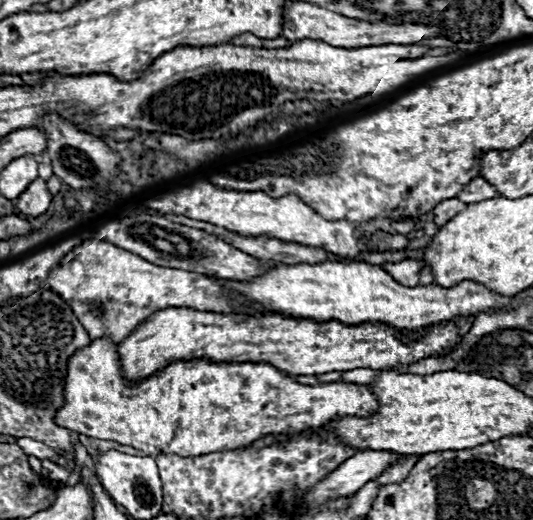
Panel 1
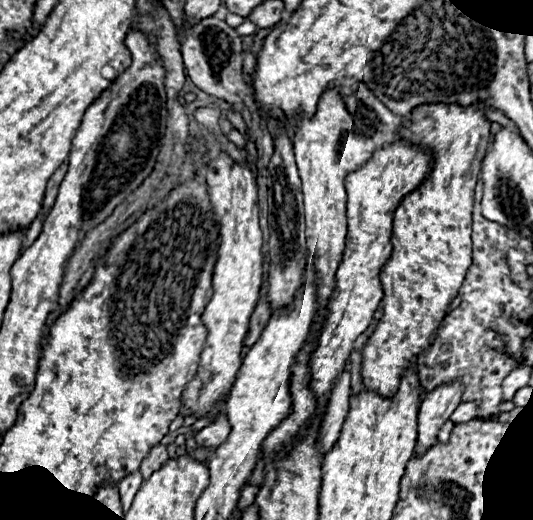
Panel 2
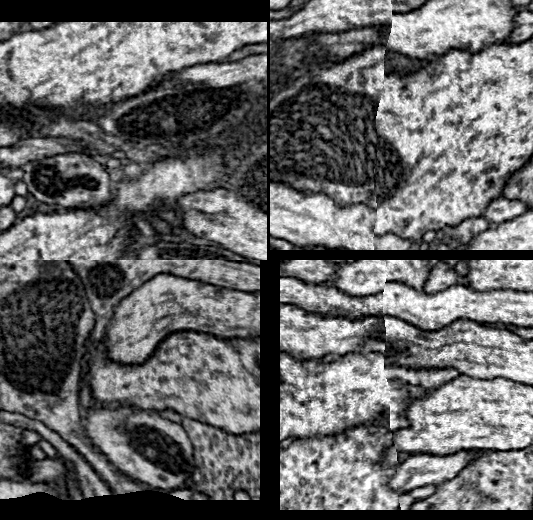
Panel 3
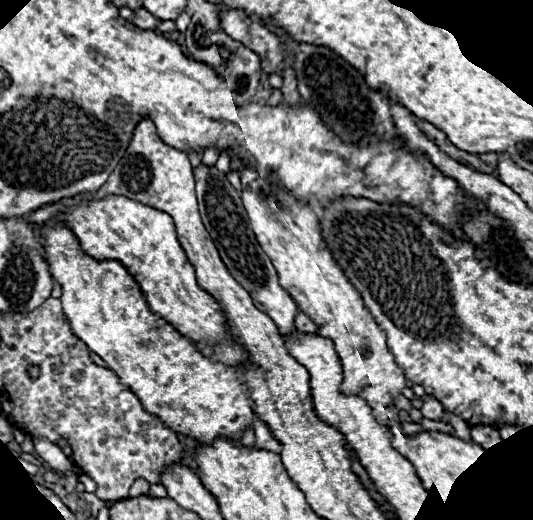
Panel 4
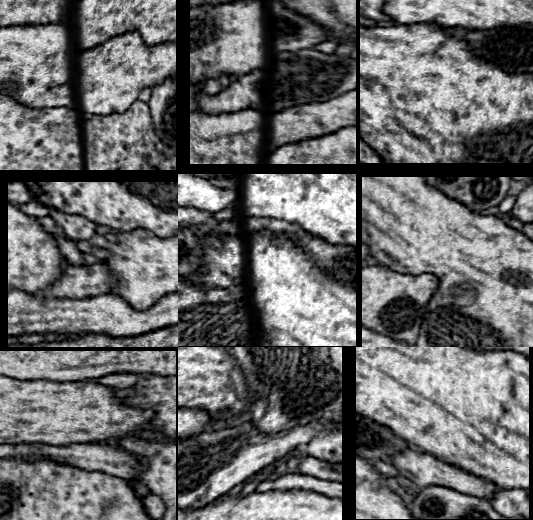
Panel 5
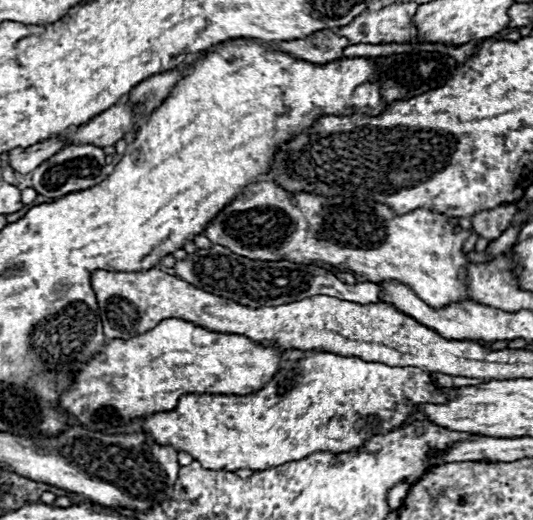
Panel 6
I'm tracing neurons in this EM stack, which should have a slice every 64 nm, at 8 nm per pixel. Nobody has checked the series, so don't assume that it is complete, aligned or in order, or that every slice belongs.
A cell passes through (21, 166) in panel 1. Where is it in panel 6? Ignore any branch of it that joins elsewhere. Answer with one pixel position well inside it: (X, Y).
(2, 199)

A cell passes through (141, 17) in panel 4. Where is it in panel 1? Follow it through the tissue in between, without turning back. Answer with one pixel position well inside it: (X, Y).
(35, 198)

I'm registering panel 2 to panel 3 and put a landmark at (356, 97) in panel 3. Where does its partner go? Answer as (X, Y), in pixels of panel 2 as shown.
(107, 327)

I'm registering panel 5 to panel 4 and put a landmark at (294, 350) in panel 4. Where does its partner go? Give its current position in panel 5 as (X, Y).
(205, 111)

